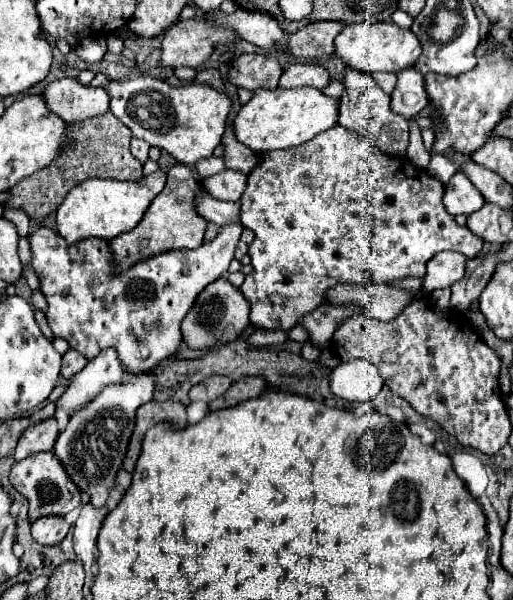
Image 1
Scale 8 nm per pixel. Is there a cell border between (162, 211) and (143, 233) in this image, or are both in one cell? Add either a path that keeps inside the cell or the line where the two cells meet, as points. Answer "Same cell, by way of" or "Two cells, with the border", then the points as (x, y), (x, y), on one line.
Same cell, by way of (148, 219)

